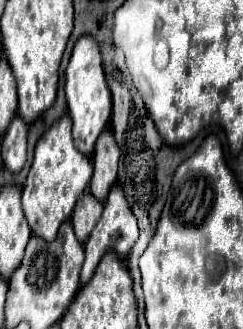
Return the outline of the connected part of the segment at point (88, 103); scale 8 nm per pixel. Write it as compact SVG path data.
M82 35L76 41L70 63L66 67L64 91L66 91L66 101L68 101L68 113L74 121L74 129L72 129L74 145L76 145L76 149L80 149L80 153L90 155L98 135L106 129L106 125L110 121L110 113L112 113L112 97L110 97L110 89L106 85L106 77L104 77L104 69L102 69L100 49L92 35Z

